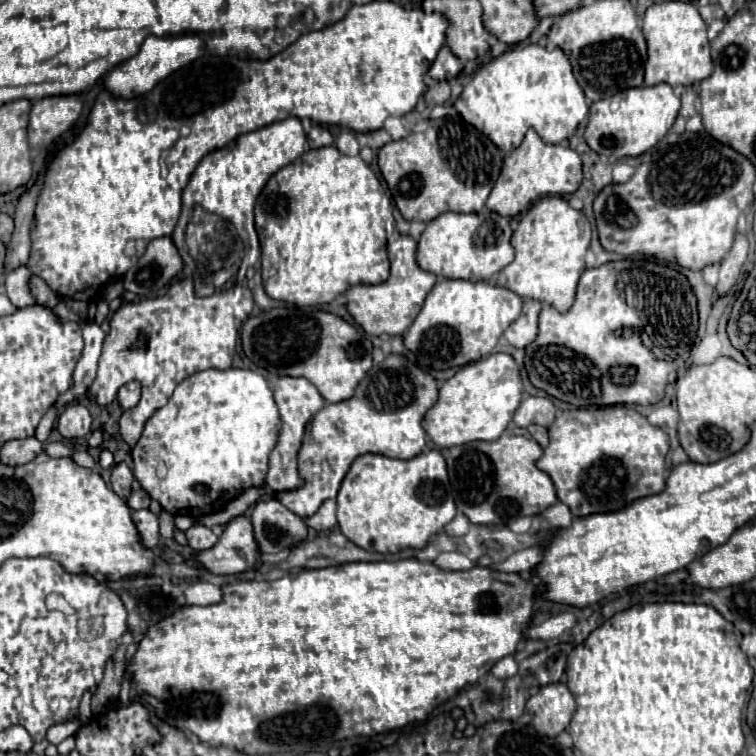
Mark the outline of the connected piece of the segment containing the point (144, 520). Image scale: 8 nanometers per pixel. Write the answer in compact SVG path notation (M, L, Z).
M137 510L131 514L133 522L139 532L139 540L143 542L145 548L155 548L159 544L159 526L157 526L157 516L151 514L149 510Z

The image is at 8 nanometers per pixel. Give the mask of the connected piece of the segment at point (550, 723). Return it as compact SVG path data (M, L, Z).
M559 682L543 686L527 700L525 710L529 710L535 730L553 738L569 726L575 708L577 704L573 694L565 684Z

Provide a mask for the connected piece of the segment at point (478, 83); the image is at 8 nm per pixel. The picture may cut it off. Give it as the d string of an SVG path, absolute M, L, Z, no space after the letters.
M539 44L507 50L487 62L463 88L455 100L455 108L465 122L487 134L503 152L515 150L529 128L533 128L543 142L559 144L575 134L579 122L589 112L585 94L571 72L569 58L559 48L549 52Z

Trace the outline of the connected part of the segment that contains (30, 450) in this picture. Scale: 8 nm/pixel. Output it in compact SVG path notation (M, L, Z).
M37 438L11 440L1 448L1 462L7 466L23 466L43 452L43 444Z

